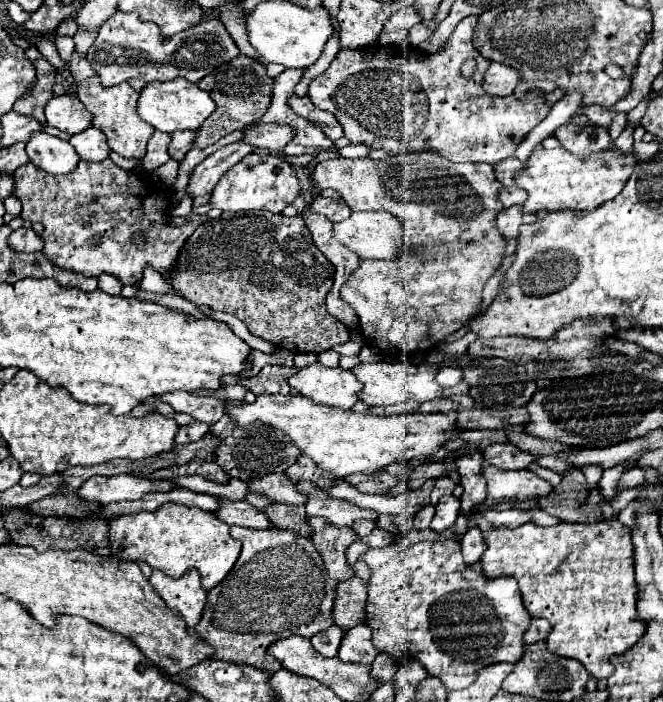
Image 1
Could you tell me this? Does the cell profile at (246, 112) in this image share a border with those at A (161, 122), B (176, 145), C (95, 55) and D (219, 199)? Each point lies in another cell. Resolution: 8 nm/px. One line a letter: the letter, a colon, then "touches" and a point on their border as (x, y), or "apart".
A: touches (212, 101)
B: touches (196, 139)
C: touches (218, 68)
D: apart

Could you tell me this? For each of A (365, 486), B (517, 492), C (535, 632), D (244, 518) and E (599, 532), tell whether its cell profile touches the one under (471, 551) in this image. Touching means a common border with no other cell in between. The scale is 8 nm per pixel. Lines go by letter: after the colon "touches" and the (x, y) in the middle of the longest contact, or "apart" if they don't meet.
A: apart
B: apart
C: apart
D: apart
E: touches (485, 547)

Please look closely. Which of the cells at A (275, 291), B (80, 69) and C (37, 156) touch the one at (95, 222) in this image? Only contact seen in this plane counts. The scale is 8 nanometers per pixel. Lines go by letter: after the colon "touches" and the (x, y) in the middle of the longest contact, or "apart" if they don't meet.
A: touches (184, 246)
B: apart
C: touches (54, 173)

